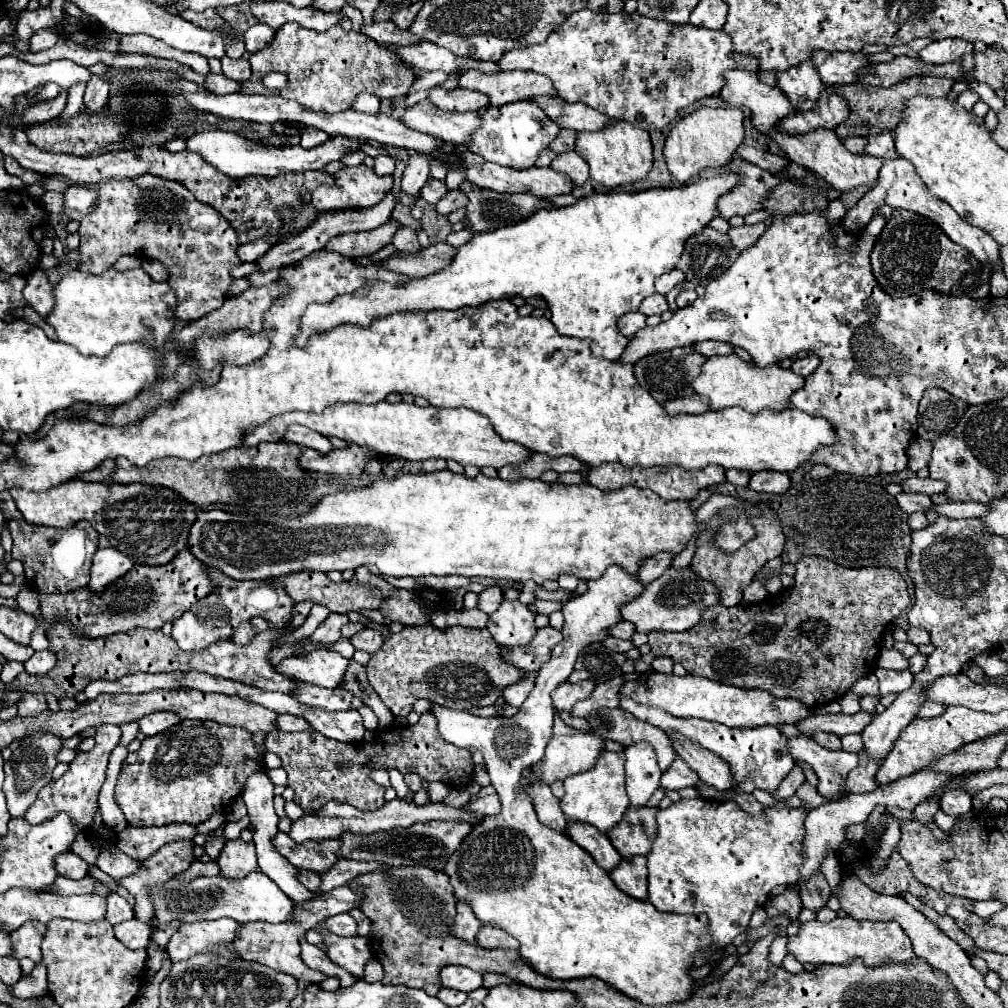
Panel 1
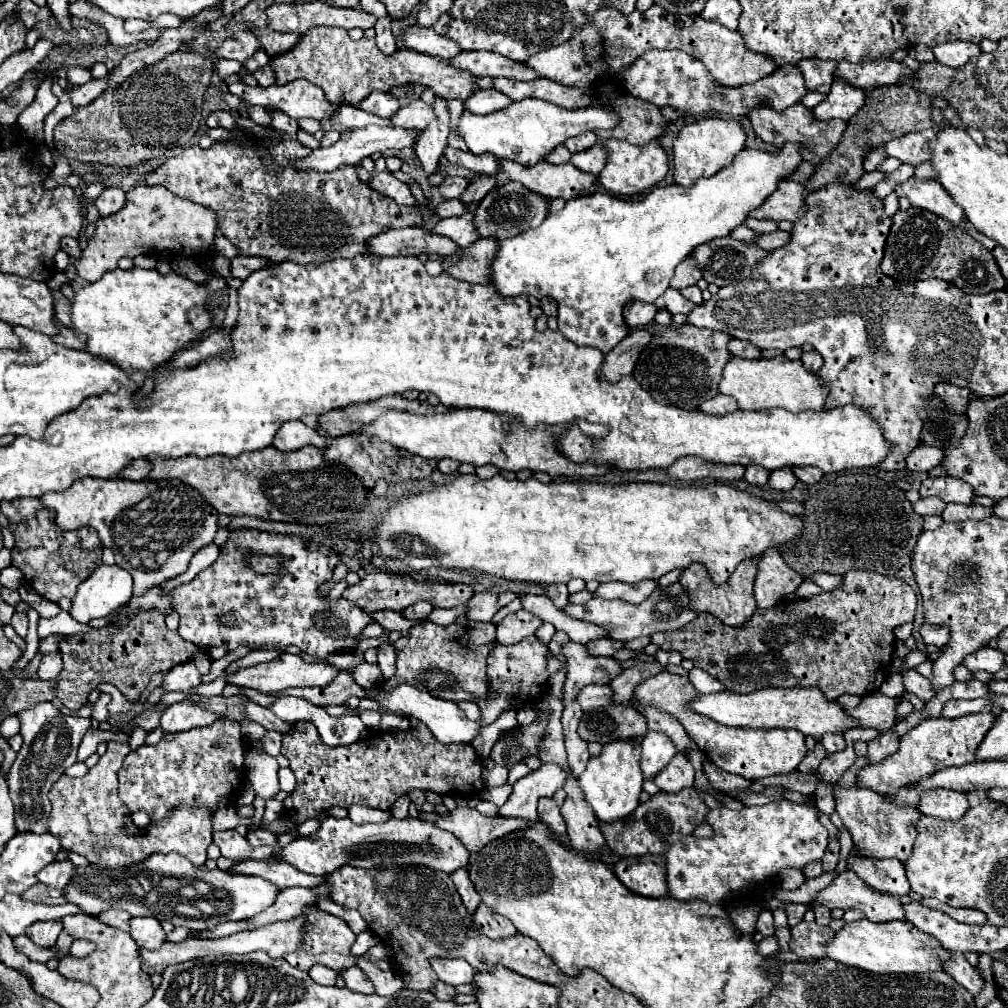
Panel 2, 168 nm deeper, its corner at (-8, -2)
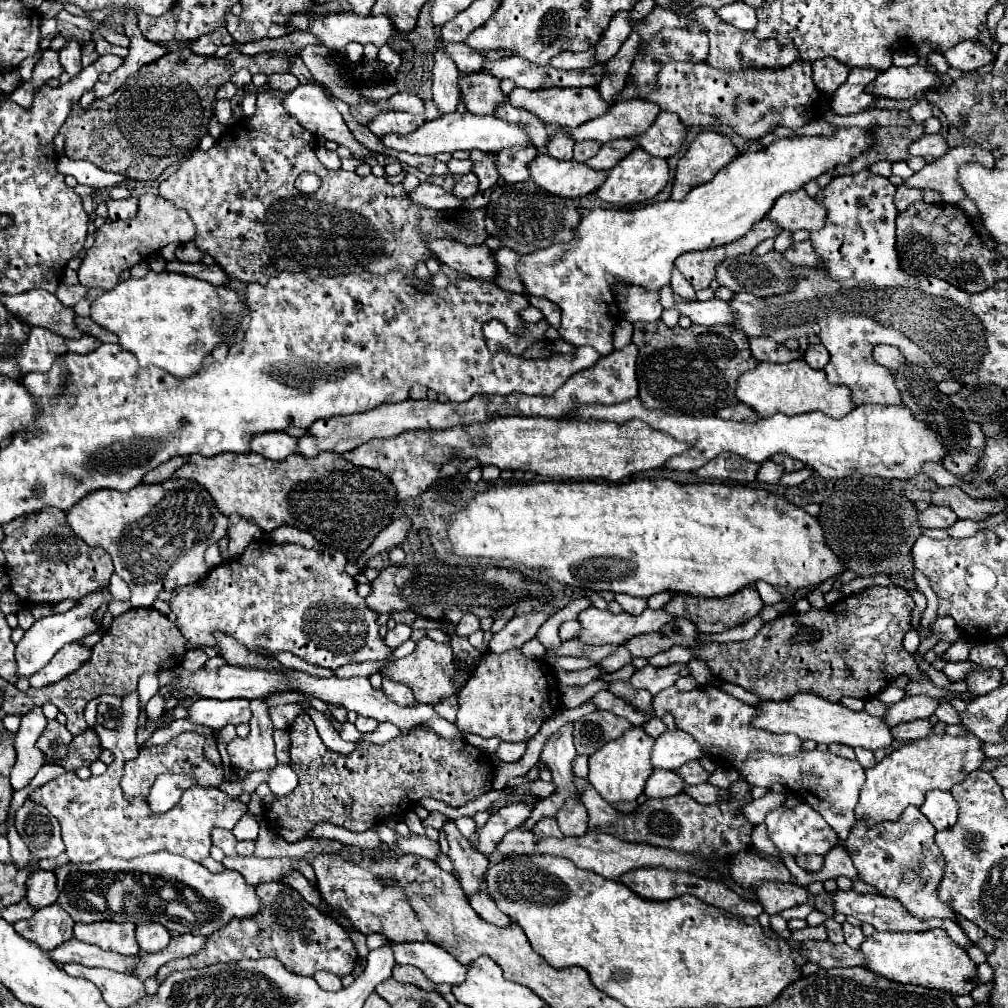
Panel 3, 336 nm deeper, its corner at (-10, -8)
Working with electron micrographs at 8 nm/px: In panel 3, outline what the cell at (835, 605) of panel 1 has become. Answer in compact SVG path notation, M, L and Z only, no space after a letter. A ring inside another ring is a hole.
M868 587L822 611L780 615L764 623L754 639L740 643L702 643L692 621L674 617L660 631L636 635L624 647L632 657L646 659L672 645L692 647L716 677L772 701L782 701L800 691L814 691L834 703L842 697L870 699L900 675L906 675L910 681L924 677L914 657L902 647L904 635L912 629L912 609L914 601L906 589Z

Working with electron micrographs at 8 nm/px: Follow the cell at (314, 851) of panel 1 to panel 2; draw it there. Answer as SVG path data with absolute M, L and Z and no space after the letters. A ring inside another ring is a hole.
M258 829L258 831L254 831L254 833L248 833L246 839L248 839L254 847L260 847L260 845L268 845L268 847L272 847L276 857L278 857L280 851L282 851L282 849L278 847L278 837L276 837L274 833L266 831L266 829Z

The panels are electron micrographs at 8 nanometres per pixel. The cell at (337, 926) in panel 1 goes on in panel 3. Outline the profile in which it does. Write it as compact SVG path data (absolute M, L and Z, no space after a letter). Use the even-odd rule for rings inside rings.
M280 881L260 883L256 885L256 893L262 901L260 911L252 917L244 919L232 919L222 929L212 933L204 947L188 957L172 959L166 965L162 965L156 973L158 985L174 971L184 969L200 969L222 961L238 961L238 959L262 959L262 957L274 957L278 959L290 973L312 977L316 971L330 971L338 977L344 977L352 973L358 953L352 945L350 933L342 929L332 917L326 917L318 913L314 905L310 905L304 897L298 897L294 889L288 885L282 885Z

